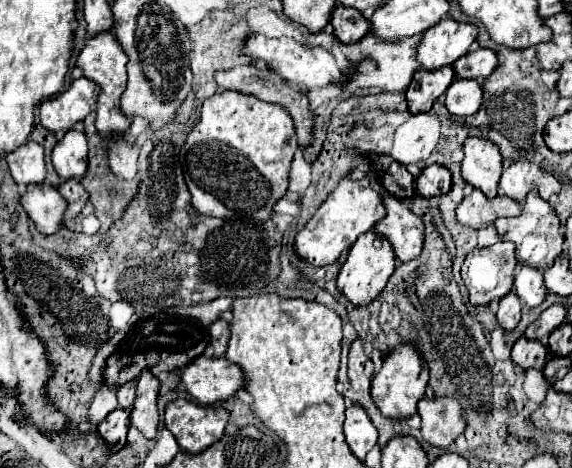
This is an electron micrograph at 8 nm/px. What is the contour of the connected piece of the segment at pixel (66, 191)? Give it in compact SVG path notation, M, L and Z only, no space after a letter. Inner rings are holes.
M68 179L64 183L60 183L58 191L62 193L62 197L68 201L68 209L64 213L64 219L74 219L76 215L80 215L80 211L84 209L84 205L88 203L88 193L86 189L80 185L78 179Z

